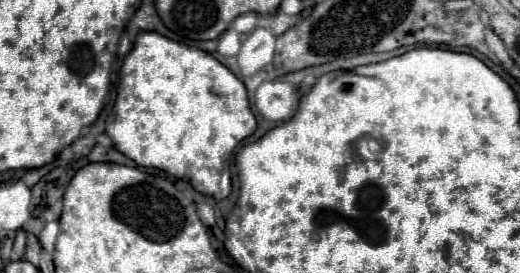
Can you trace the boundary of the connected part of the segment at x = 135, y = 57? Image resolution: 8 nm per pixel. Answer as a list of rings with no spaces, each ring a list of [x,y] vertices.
[[[142,32],[136,36],[136,42],[132,46],[132,50],[128,52],[128,56],[124,58],[124,64],[120,68],[120,84],[118,84],[118,96],[116,96],[116,104],[114,104],[114,110],[112,114],[106,118],[106,134],[112,138],[114,142],[114,148],[118,152],[122,152],[124,156],[128,156],[130,160],[134,160],[138,166],[148,166],[148,168],[158,168],[158,170],[164,170],[180,180],[186,180],[190,182],[198,192],[206,194],[206,196],[212,196],[216,200],[222,200],[230,194],[232,190],[232,182],[230,182],[230,160],[232,160],[232,154],[236,150],[236,146],[252,136],[256,130],[256,118],[250,110],[250,104],[248,104],[248,94],[246,94],[246,88],[244,84],[226,68],[222,66],[214,56],[210,56],[208,52],[204,50],[194,50],[194,48],[188,48],[180,42],[174,42],[158,32]]]

